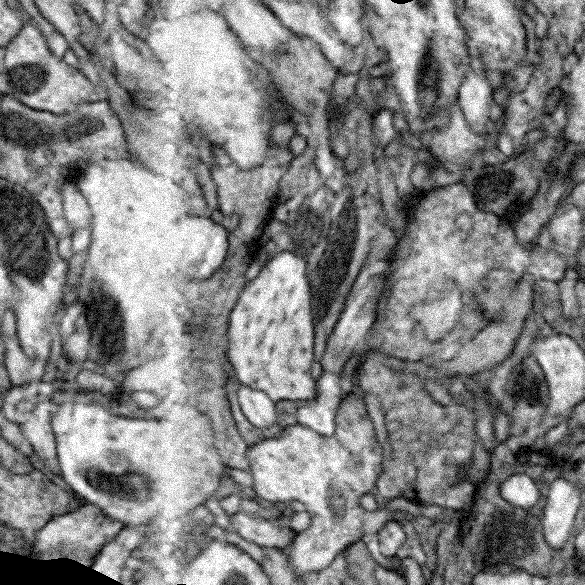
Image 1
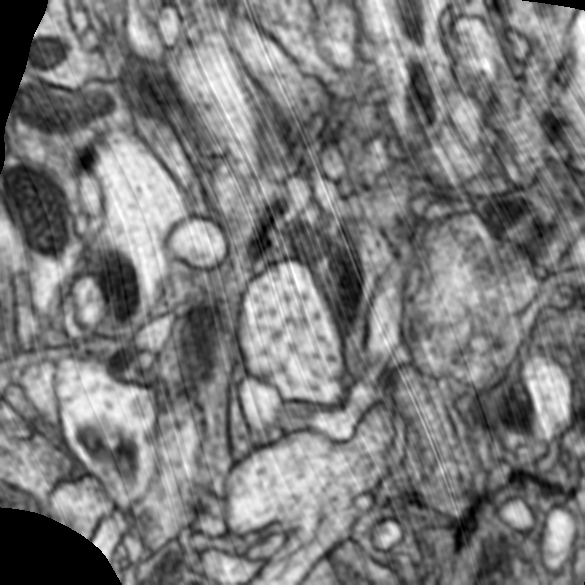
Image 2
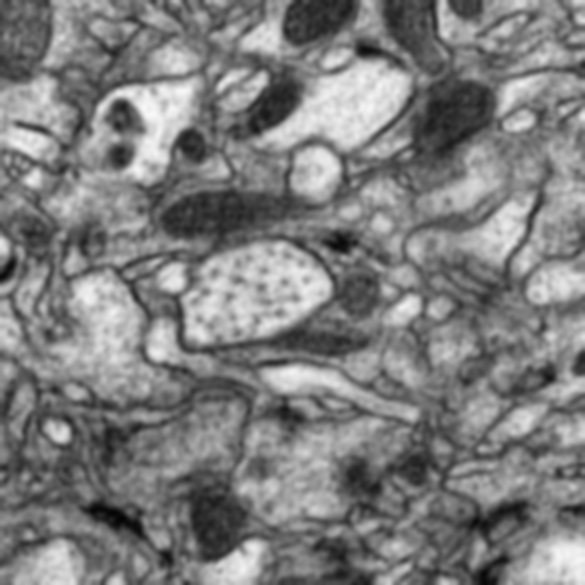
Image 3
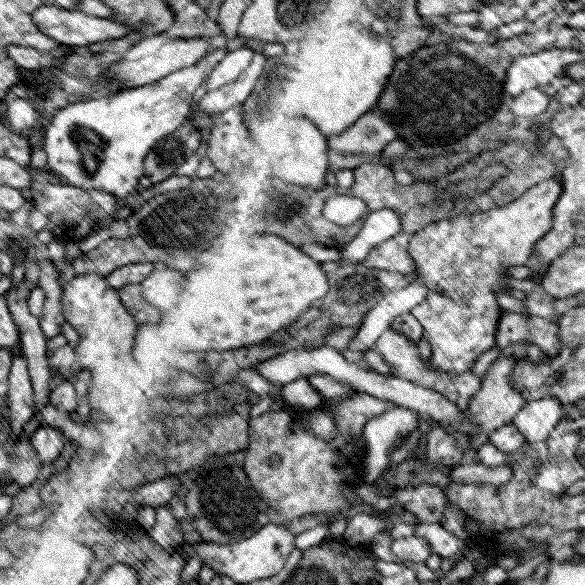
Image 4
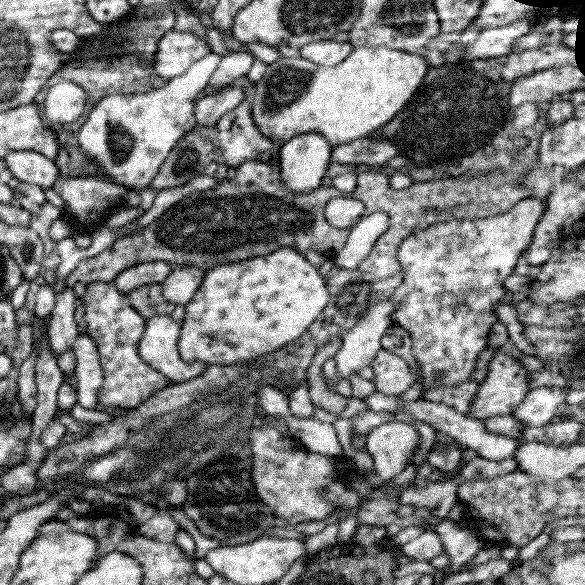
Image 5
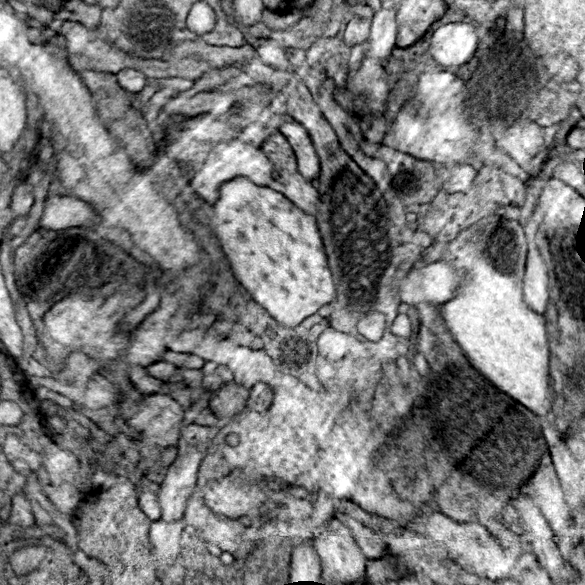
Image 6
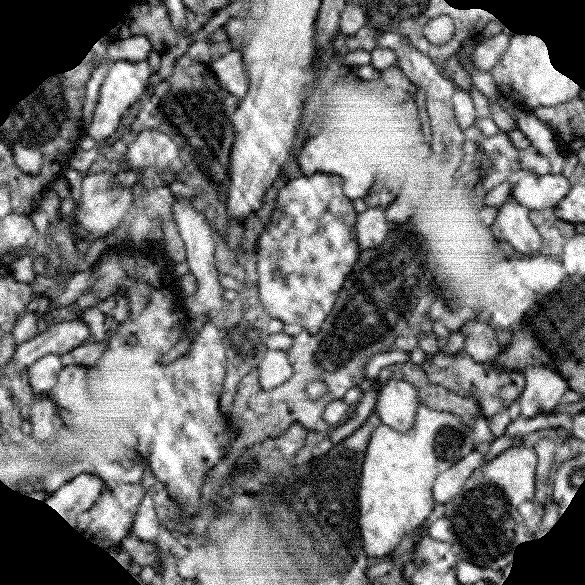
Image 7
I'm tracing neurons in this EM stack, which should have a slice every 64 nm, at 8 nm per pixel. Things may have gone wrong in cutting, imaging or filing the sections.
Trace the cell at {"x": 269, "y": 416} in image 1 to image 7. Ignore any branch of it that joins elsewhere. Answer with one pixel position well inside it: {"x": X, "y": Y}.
{"x": 371, "y": 228}

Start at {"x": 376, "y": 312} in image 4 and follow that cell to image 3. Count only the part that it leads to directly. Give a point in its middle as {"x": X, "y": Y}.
{"x": 410, "y": 307}

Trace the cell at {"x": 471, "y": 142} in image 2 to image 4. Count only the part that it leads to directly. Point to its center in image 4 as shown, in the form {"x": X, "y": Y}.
{"x": 537, "y": 421}

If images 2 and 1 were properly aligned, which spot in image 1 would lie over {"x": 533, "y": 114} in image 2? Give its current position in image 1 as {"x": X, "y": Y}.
{"x": 542, "y": 87}

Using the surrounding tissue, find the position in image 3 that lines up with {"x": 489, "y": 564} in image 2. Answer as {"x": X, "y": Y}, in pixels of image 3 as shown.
{"x": 89, "y": 548}

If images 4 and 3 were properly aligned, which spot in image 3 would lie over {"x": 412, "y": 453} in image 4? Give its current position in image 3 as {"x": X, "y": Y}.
{"x": 412, "y": 458}

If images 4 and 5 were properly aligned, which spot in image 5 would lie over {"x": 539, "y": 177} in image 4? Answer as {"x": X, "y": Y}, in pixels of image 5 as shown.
{"x": 527, "y": 191}

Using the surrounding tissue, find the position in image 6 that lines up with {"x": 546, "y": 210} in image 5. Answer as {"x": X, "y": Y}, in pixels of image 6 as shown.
{"x": 403, "y": 529}

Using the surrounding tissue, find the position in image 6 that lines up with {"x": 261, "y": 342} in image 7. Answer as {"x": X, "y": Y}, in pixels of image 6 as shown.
{"x": 307, "y": 343}

